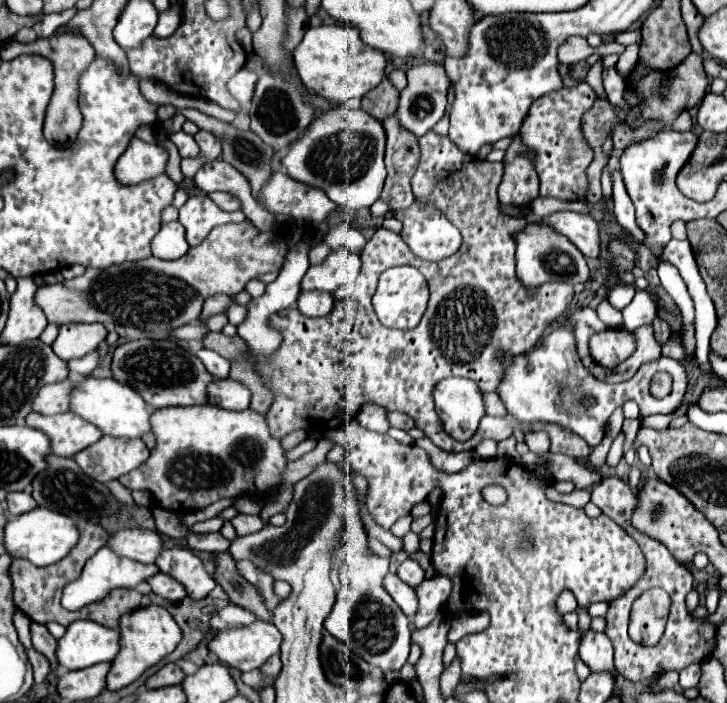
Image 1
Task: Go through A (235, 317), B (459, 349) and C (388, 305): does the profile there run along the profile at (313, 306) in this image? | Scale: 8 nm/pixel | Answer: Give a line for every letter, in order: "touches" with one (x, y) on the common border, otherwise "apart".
A: apart
B: touches (314, 316)
C: apart

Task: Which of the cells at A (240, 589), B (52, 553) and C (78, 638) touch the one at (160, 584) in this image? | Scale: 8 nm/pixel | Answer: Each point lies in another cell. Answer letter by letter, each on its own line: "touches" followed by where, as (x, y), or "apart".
A: apart
B: apart
C: apart

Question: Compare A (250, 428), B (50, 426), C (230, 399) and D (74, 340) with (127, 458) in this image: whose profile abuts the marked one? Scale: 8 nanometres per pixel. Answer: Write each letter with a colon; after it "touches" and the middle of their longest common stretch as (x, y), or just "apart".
A: touches (136, 467)
B: touches (89, 445)
C: apart
D: apart

